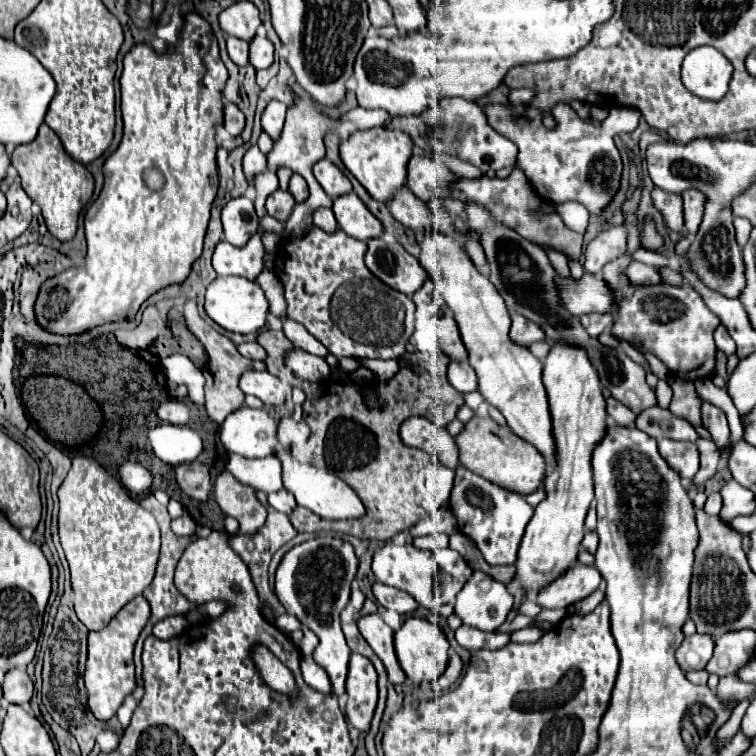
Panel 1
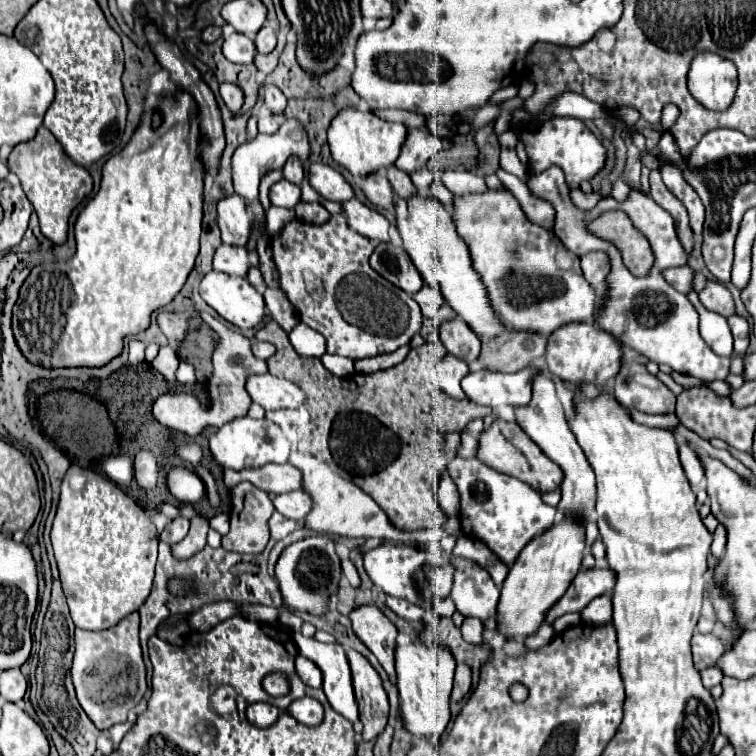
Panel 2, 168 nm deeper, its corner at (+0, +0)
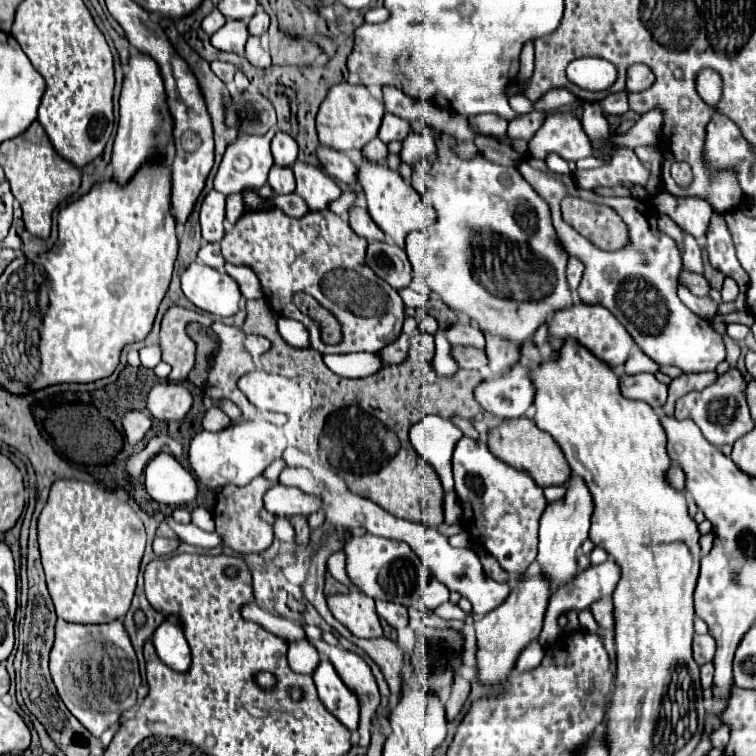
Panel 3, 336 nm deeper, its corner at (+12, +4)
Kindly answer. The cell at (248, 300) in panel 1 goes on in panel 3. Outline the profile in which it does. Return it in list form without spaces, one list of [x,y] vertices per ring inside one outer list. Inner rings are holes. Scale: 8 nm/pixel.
[[[198,261],[186,267],[182,275],[182,291],[198,309],[216,317],[232,317],[242,299],[238,283],[228,273]]]

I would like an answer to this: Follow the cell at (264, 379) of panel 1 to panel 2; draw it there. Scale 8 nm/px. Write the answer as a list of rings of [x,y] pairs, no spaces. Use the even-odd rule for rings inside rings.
[[[269,372],[264,375],[250,375],[246,379],[246,391],[252,401],[270,409],[296,409],[304,403],[304,393],[292,381],[274,377]]]

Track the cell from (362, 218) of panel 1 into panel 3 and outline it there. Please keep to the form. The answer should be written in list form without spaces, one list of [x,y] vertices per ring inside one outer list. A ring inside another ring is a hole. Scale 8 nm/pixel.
[[[352,207],[350,209],[350,227],[368,241],[384,241],[382,229],[372,221],[368,211],[364,207]]]

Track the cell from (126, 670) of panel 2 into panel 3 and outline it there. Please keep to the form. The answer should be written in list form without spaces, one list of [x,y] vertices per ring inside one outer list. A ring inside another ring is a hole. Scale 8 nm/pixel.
[[[58,619],[56,639],[50,651],[50,675],[68,711],[94,737],[100,737],[110,725],[118,723],[122,711],[136,703],[136,691],[140,687],[136,653],[118,619],[104,625],[78,625]]]

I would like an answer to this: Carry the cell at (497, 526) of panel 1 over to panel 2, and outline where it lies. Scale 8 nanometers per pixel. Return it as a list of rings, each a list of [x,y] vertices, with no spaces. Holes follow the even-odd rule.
[[[452,459],[448,463],[448,473],[454,479],[460,493],[460,523],[462,531],[470,537],[476,537],[492,549],[508,567],[514,563],[522,547],[536,535],[544,533],[552,523],[556,509],[542,503],[540,493],[530,485],[502,475],[484,463],[474,459]]]

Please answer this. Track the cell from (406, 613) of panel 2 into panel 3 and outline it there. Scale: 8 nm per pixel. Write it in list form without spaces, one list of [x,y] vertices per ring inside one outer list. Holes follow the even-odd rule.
[[[376,601],[376,613],[388,621],[390,627],[400,629],[408,625],[408,611],[402,605],[390,603],[390,601]]]

